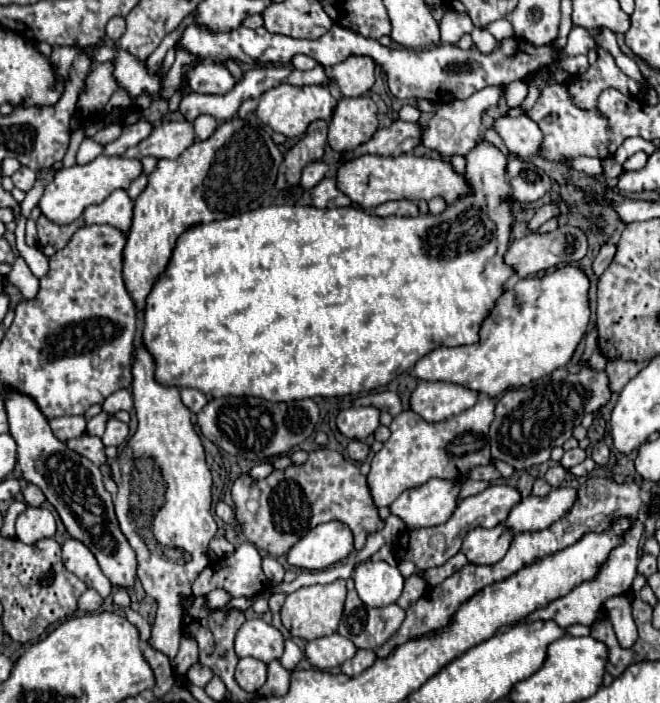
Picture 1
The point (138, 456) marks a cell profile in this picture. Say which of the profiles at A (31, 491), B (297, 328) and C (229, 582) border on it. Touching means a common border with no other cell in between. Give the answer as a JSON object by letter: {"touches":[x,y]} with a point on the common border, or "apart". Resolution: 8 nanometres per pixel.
{"A":"apart","B":{"touches":[153,370]},"C":{"touches":[197,576]}}

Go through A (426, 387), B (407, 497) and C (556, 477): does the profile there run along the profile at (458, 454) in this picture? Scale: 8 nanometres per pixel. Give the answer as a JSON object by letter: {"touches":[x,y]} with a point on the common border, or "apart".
{"A":{"touches":[445,418]},"B":{"touches":[424,482]},"C":"apart"}

